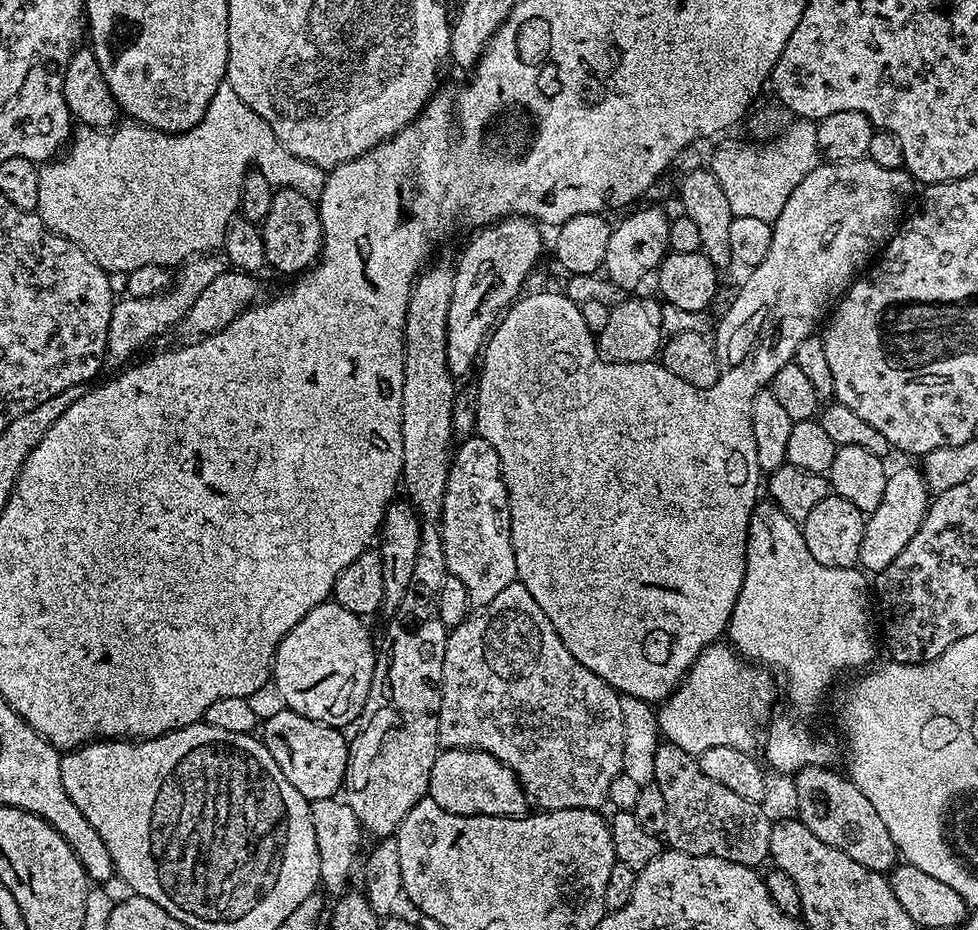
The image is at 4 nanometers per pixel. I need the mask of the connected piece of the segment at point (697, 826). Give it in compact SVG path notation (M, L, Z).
M660 743L654 754L654 783L666 798L666 830L662 836L671 851L685 852L691 856L722 858L726 862L755 869L761 867L760 863L763 860L769 859L773 821L768 820L767 814L762 810L763 807L741 798L739 794L734 794L734 790L726 790L726 786L714 782L714 778L706 778L706 774L702 774L700 769L699 759L691 752L682 750L676 744Z

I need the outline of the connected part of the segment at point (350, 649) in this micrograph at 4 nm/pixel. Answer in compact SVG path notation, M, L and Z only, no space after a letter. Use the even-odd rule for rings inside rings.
M335 602L319 604L278 646L276 656L272 660L271 683L276 684L284 699L287 711L297 712L314 722L322 722L331 728L343 729L344 724L355 725L364 709L364 703L370 690L372 675L376 669L377 645L372 645L372 636L363 619L355 616L350 610Z

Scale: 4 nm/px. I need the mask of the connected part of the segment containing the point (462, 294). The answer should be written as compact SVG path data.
M505 216L477 231L476 236L464 248L460 261L455 261L454 294L450 294L450 310L446 314L446 366L453 377L461 378L481 359L485 343L496 327L501 315L516 303L525 291L524 283L528 275L536 268L540 260L540 251L544 248L544 240L540 237L541 229L537 221L526 216Z

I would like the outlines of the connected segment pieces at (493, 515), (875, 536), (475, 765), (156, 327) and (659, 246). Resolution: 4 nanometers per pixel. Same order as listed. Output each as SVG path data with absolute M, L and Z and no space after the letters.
M478 434L461 439L448 469L440 533L448 574L459 578L466 586L469 605L483 606L494 602L506 586L517 583L511 521L508 491L500 476L494 446Z
M892 468L888 474L886 491L882 494L882 502L878 502L878 510L874 510L864 521L864 541L860 551L859 567L868 574L878 574L906 550L906 542L918 534L922 522L928 513L930 489L924 480L923 471L916 468Z
M477 748L443 749L430 770L428 796L438 802L442 810L463 816L522 816L530 808L514 770Z
M205 254L194 256L191 260L184 261L179 265L177 274L174 276L174 286L169 286L155 298L146 300L133 300L131 298L117 299L112 306L110 314L110 330L108 331L108 354L107 359L126 360L139 348L144 347L150 340L156 340L167 328L175 329L180 320L198 302L202 290L218 278L226 270L226 264L219 255Z
M640 208L637 212L622 217L620 221L615 221L610 242L606 246L606 258L602 269L606 279L622 290L639 289L636 287L647 276L649 279L655 273L670 251L668 247L669 219L669 213L664 213L660 208Z

